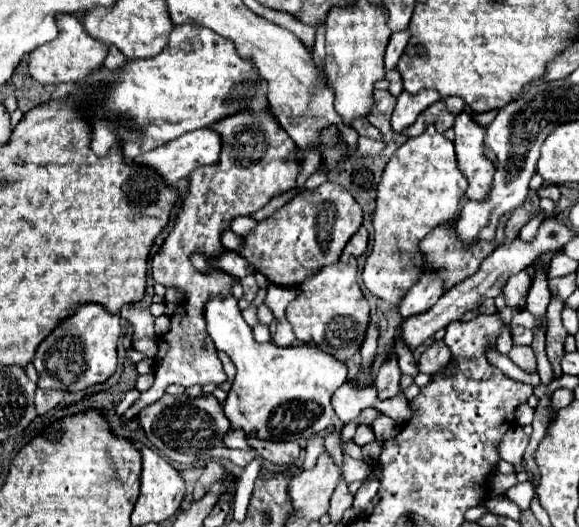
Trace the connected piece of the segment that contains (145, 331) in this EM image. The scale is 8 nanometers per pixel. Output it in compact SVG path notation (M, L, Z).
M127 306L121 310L121 316L133 324L133 340L141 340L145 336L155 338L153 316L149 310L129 310Z

